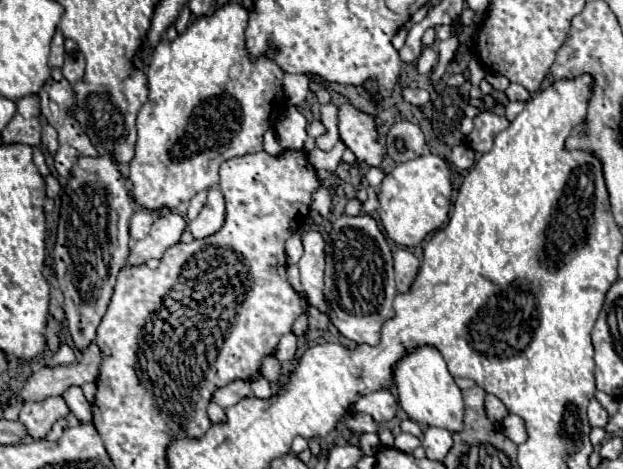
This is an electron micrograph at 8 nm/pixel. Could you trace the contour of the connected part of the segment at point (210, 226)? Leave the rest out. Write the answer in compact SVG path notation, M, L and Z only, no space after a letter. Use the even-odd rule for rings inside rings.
M211 187L207 191L205 207L197 215L197 219L189 221L189 231L193 233L195 239L203 239L203 237L209 237L209 235L217 233L221 229L223 221L225 221L223 195L221 195L221 191L217 187Z

